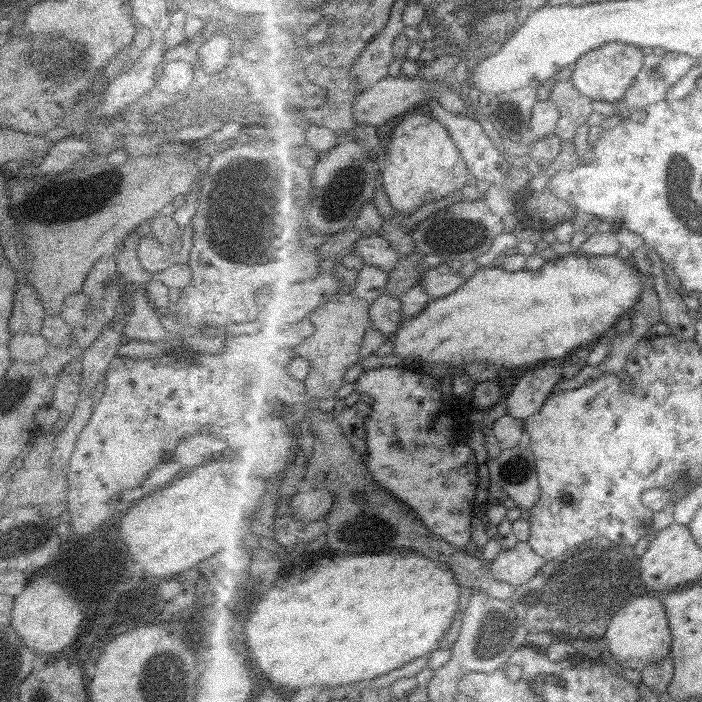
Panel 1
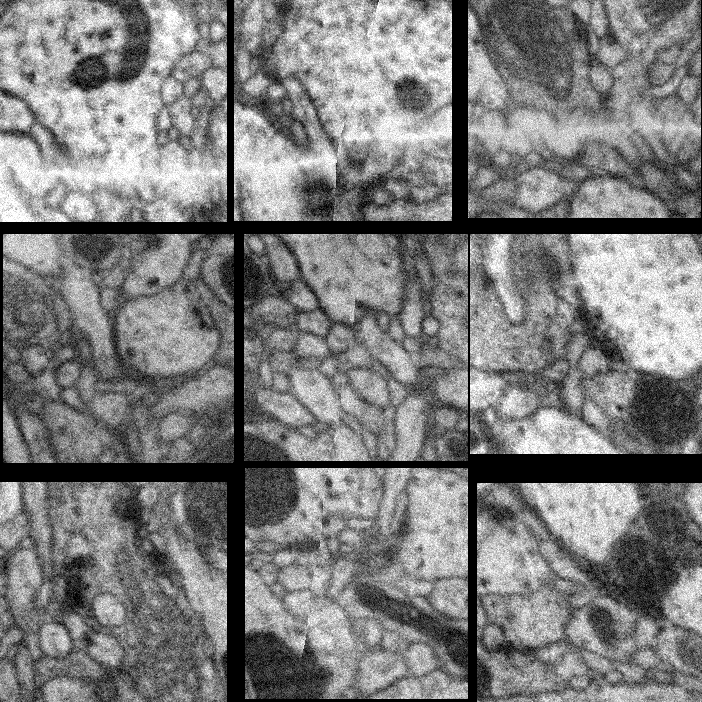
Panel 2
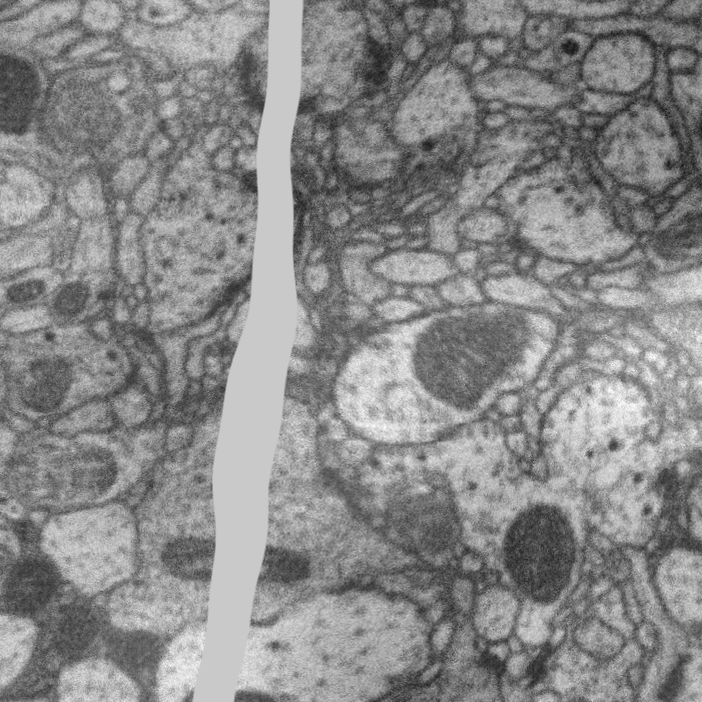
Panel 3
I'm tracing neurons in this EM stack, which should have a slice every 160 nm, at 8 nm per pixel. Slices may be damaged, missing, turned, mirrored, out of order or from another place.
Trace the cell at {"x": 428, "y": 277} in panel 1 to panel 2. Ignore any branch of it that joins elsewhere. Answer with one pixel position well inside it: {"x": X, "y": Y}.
{"x": 284, "y": 265}

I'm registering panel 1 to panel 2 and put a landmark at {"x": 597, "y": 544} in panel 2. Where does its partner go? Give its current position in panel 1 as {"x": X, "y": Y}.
{"x": 116, "y": 540}

